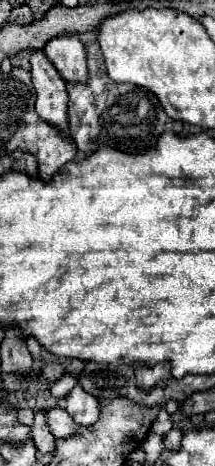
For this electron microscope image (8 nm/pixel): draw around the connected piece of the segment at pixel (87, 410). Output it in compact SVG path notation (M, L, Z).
M79 384L69 392L69 396L65 398L65 410L71 414L71 418L81 424L81 426L89 426L93 422L97 422L99 418L99 400L91 394L87 394Z

